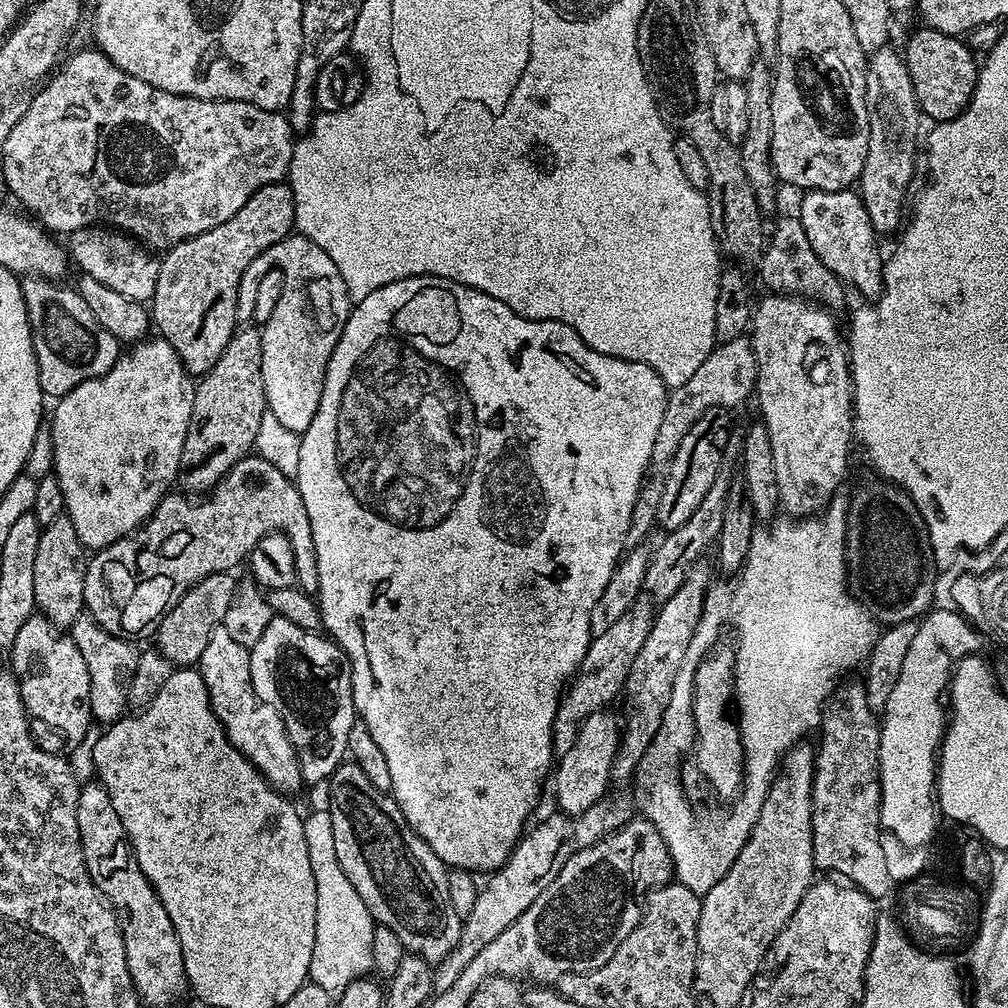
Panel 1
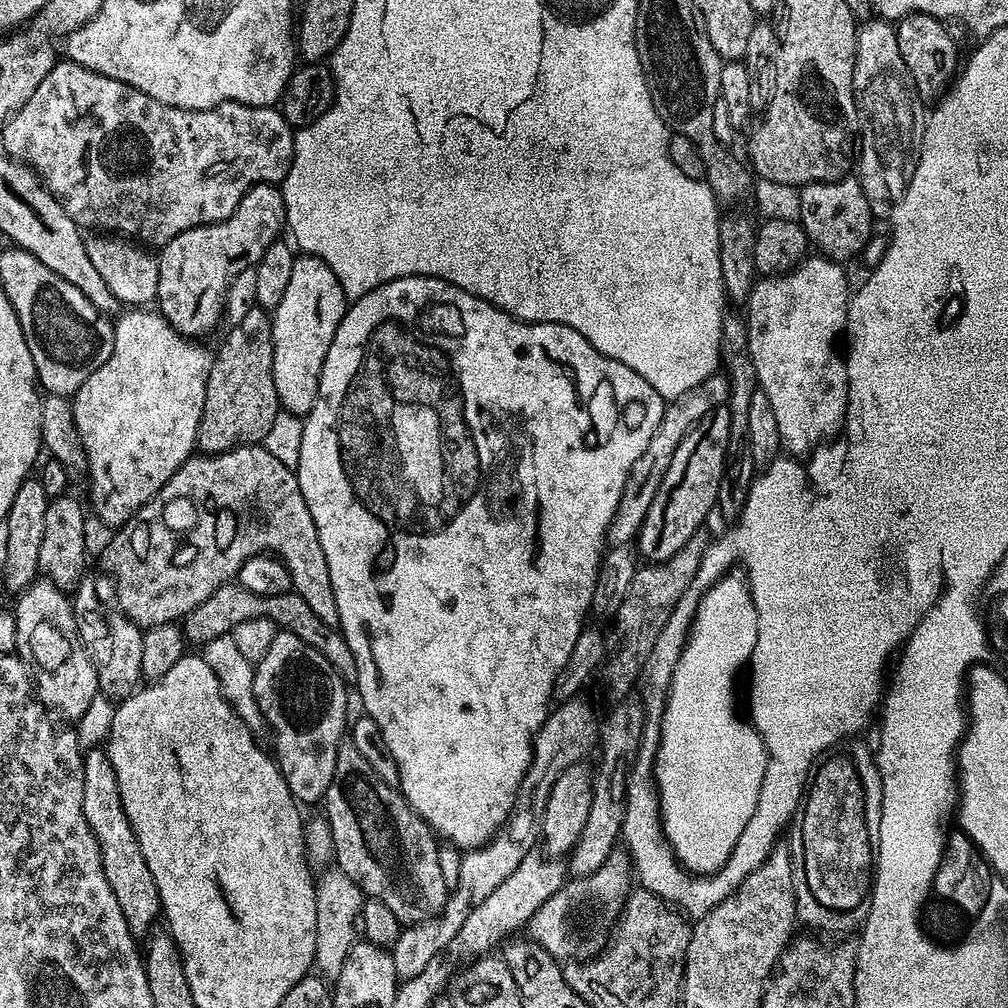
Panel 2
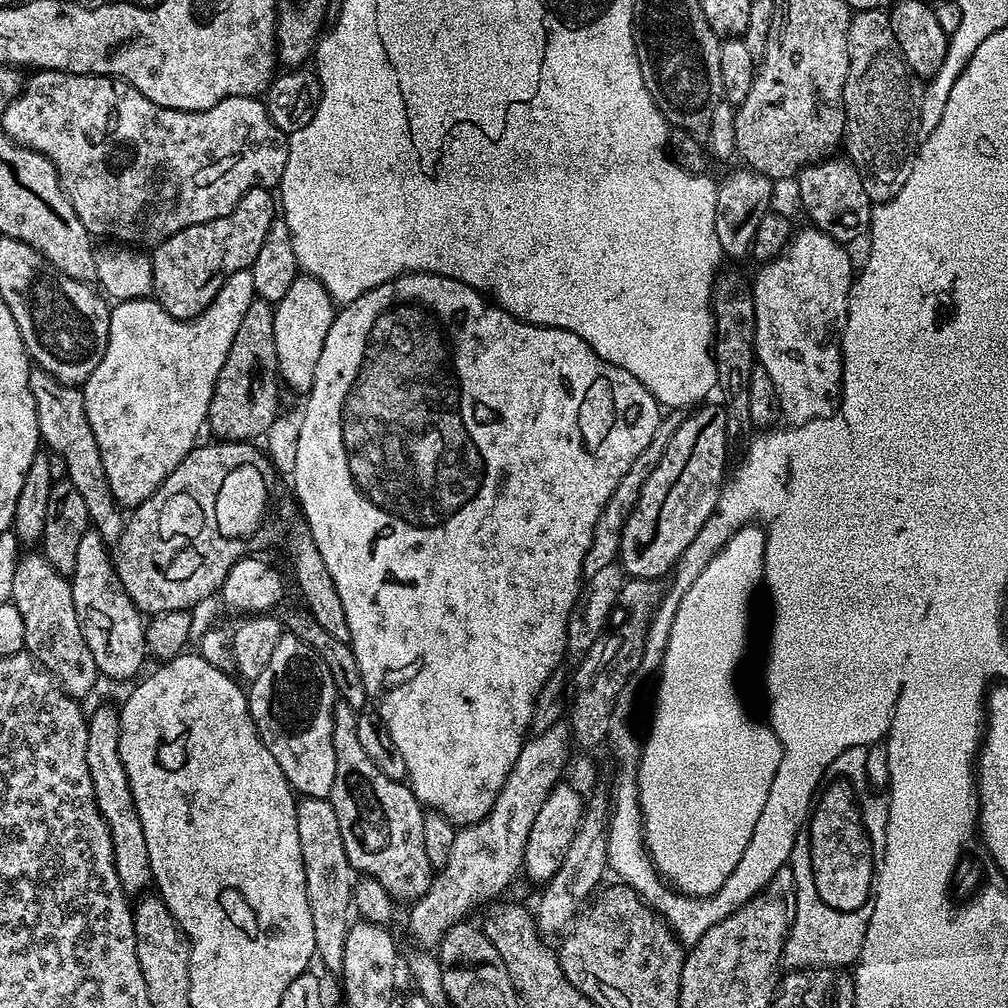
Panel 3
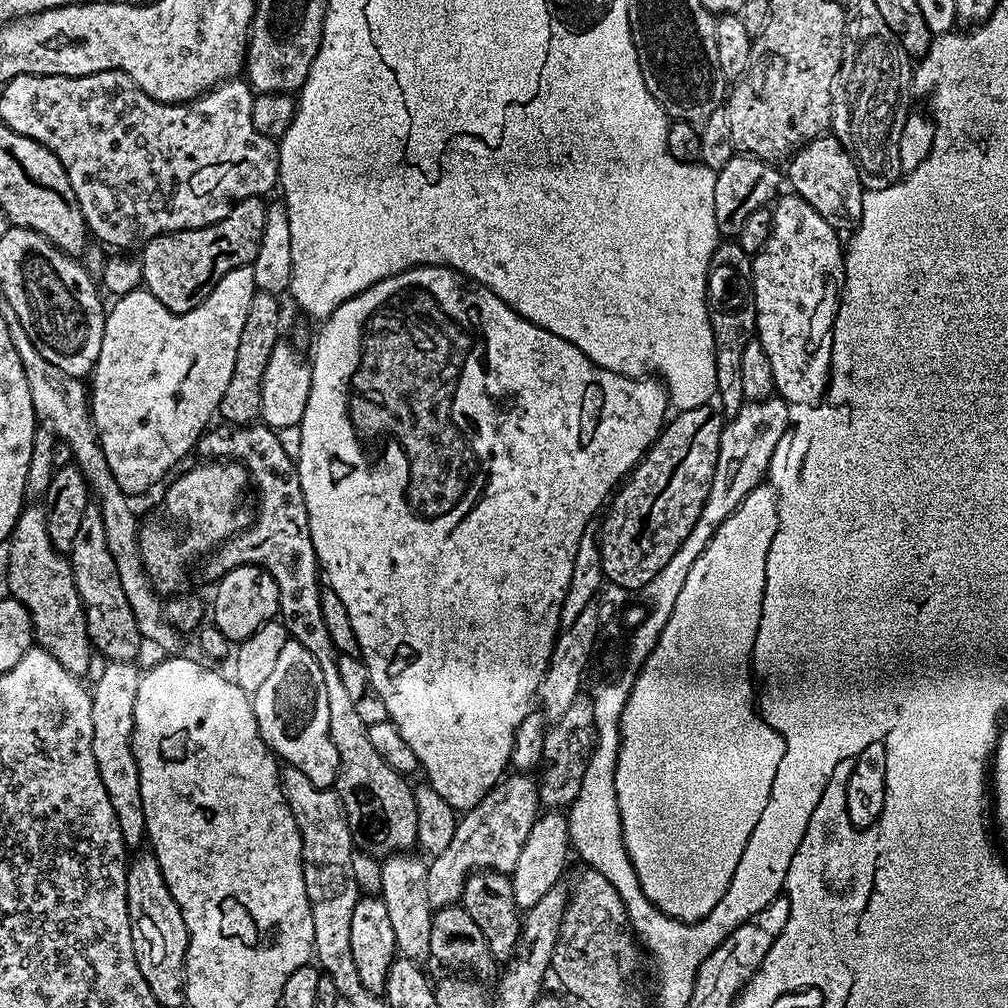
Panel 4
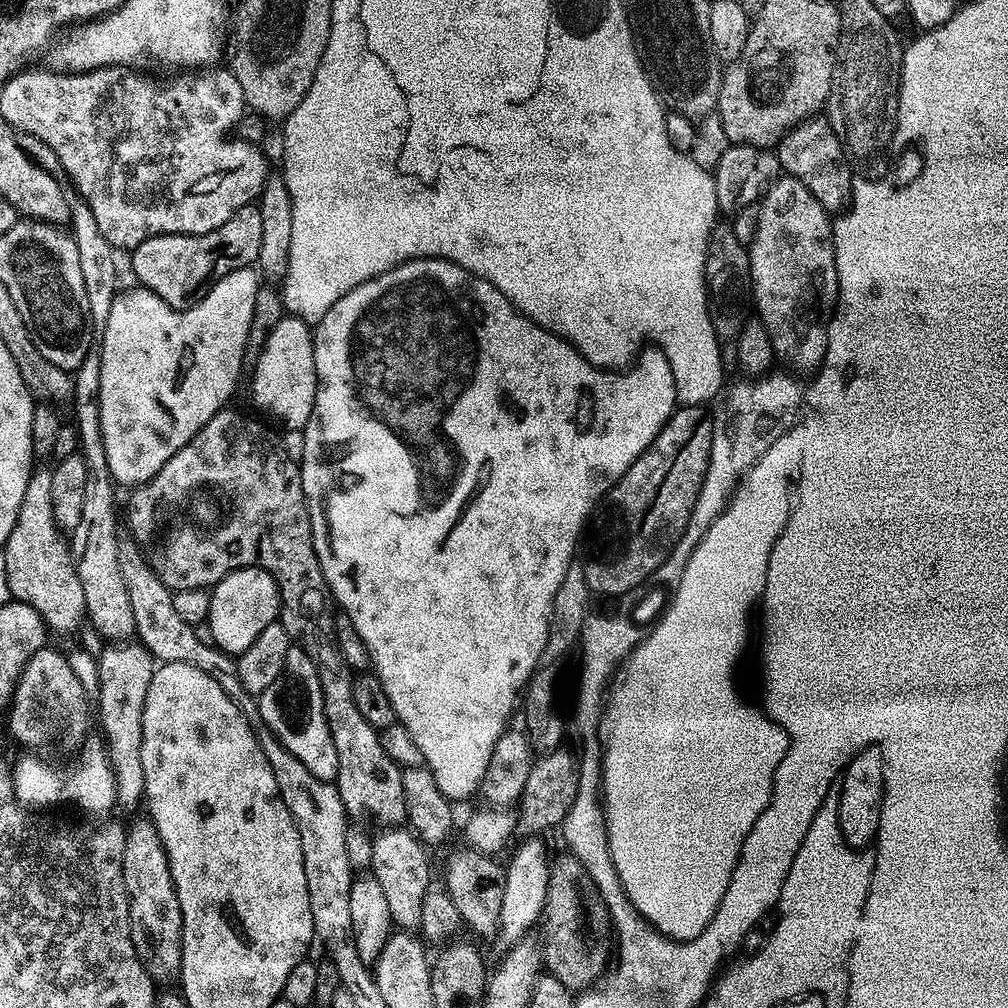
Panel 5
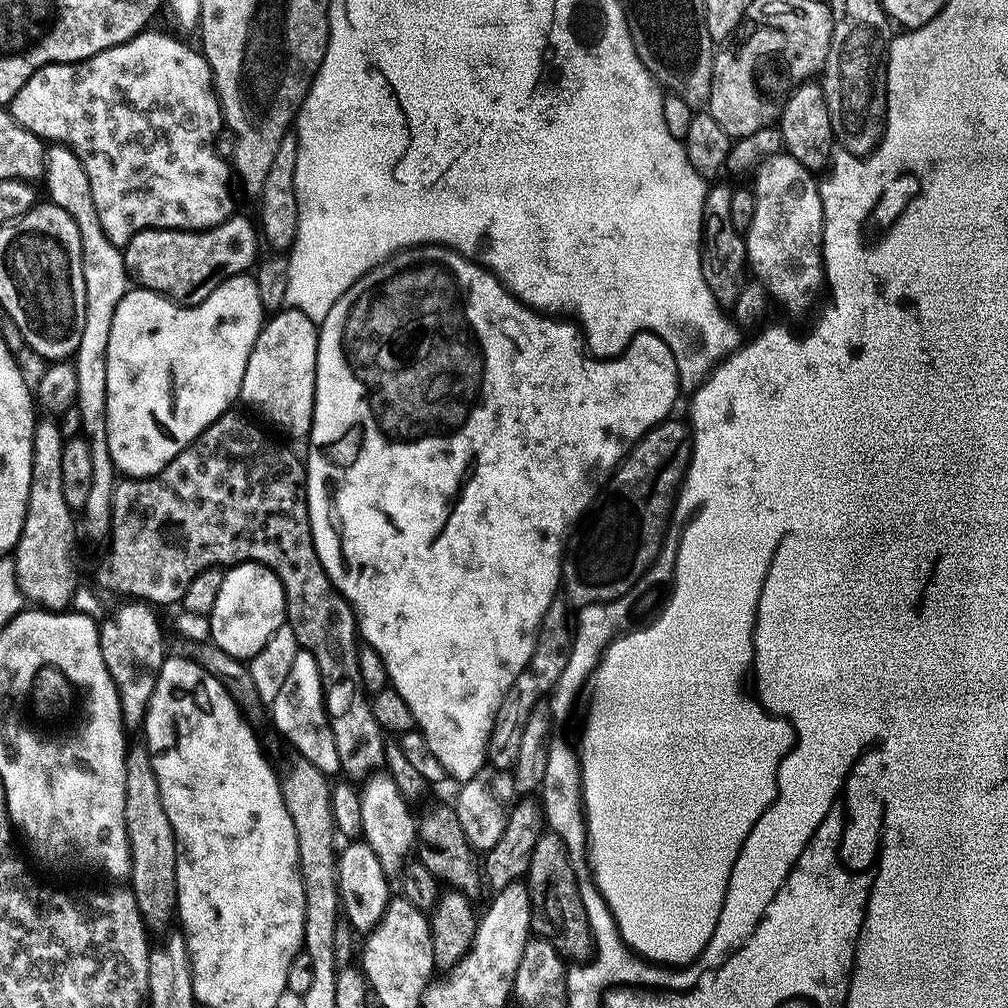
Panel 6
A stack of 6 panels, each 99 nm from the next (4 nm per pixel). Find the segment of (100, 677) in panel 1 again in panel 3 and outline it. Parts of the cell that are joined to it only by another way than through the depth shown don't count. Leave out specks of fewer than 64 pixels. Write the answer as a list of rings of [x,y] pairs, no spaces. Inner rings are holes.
[[[95,530],[82,534],[70,583],[74,594],[74,610],[78,614],[86,646],[90,646],[90,654],[94,654],[97,673],[117,682],[128,680],[131,676],[139,677],[144,656],[149,655],[148,643],[144,637],[146,620],[118,578],[109,545],[105,544]]]

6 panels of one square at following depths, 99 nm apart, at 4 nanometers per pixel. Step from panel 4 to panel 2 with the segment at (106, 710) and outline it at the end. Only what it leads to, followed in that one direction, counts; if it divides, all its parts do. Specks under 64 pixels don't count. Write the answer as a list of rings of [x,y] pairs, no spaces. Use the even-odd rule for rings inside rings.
[[[100,746],[84,752],[82,810],[100,847],[106,882],[110,882],[110,890],[114,890],[118,906],[122,906],[126,926],[130,926],[132,935],[137,938],[151,933],[157,927],[156,919],[159,921],[162,916],[158,886],[154,882],[154,874],[150,874],[150,866],[146,866],[146,858],[142,858],[138,838],[126,818],[126,810],[122,806],[118,790],[118,774],[107,751]]]

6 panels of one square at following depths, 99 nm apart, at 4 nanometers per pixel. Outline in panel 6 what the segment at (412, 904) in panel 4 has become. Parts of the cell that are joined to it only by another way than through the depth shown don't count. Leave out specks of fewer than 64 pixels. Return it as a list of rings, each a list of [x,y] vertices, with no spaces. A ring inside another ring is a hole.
[[[376,774],[360,788],[362,802],[362,840],[378,854],[382,870],[389,878],[396,878],[403,873],[407,857],[413,855],[418,844],[418,820],[410,809],[409,801],[404,800],[398,786],[387,774]]]

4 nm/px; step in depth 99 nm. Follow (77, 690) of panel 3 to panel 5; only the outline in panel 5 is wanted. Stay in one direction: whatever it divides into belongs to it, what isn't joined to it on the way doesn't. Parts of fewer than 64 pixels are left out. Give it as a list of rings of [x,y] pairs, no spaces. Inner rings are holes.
[[[49,465],[33,467],[22,496],[22,506],[18,506],[14,530],[10,530],[10,538],[2,545],[2,554],[6,558],[9,597],[15,603],[33,608],[53,633],[72,632],[80,623],[85,623],[86,594],[82,594],[82,582],[78,582],[69,541],[54,518],[51,481]]]

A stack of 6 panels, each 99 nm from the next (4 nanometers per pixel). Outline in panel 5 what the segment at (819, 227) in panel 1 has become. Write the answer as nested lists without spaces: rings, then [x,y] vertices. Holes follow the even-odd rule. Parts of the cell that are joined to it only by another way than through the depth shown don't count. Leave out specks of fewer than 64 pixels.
[[[823,115],[810,116],[794,125],[776,146],[776,153],[781,169],[787,175],[798,178],[829,214],[849,207],[854,191],[854,168],[840,145],[838,134],[834,134],[832,123]]]

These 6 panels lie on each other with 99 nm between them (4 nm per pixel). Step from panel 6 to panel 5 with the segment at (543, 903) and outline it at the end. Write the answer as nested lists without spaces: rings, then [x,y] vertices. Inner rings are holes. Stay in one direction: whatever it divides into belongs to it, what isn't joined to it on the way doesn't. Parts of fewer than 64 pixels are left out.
[[[555,855],[548,865],[546,902],[542,913],[542,964],[550,975],[558,978],[558,982],[567,988],[583,990],[591,988],[609,967],[608,944],[610,948],[613,926],[608,919],[608,910],[600,901],[600,895],[587,872],[576,866],[571,867],[564,869],[563,858]]]

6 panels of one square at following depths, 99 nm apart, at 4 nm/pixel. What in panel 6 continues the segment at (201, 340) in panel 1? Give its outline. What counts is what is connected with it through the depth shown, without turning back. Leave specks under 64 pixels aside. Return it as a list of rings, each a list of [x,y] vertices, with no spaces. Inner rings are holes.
[[[233,214],[213,228],[181,232],[175,228],[147,228],[123,245],[124,265],[139,287],[167,296],[181,305],[202,303],[224,280],[247,273],[257,263],[258,228],[244,216]]]

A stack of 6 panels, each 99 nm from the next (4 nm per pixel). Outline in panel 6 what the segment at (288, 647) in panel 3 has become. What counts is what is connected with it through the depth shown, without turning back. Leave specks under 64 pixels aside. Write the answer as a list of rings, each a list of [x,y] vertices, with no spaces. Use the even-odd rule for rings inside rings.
[[[301,650],[294,658],[294,666],[290,666],[290,675],[287,676],[282,690],[278,690],[278,698],[270,705],[270,724],[277,728],[294,747],[297,748],[299,759],[318,766],[325,776],[332,778],[340,772],[338,762],[338,746],[334,746],[334,734],[328,725],[328,714],[324,711],[324,687],[318,674],[318,662],[314,662],[314,654]]]

